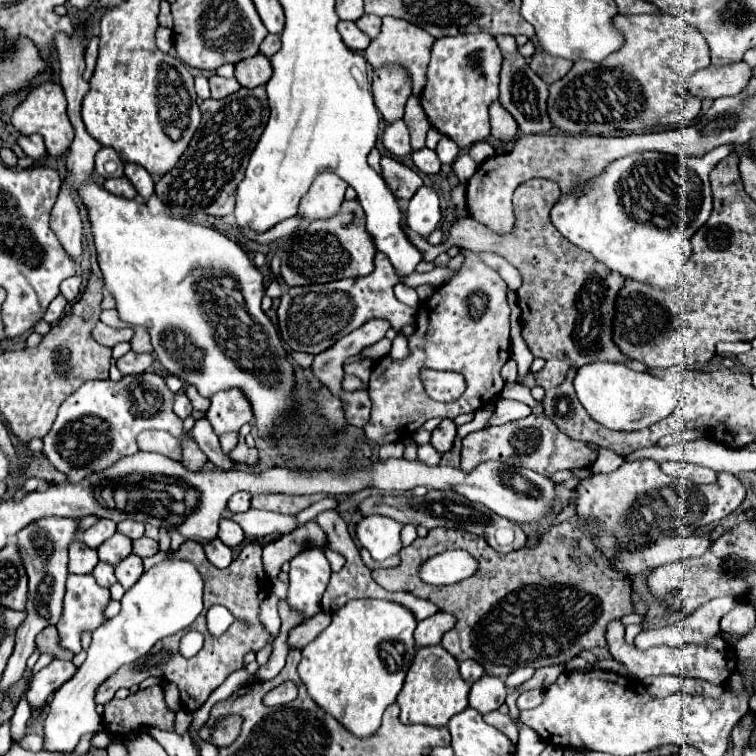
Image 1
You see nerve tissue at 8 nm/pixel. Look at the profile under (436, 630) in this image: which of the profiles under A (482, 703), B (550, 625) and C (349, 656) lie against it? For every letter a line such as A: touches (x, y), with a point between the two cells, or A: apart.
A: apart
B: touches (454, 625)
C: touches (413, 636)

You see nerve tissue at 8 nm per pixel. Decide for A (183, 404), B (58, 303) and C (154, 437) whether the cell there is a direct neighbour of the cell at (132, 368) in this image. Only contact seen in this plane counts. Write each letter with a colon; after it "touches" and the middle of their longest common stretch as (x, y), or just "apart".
A: apart
B: apart
C: apart

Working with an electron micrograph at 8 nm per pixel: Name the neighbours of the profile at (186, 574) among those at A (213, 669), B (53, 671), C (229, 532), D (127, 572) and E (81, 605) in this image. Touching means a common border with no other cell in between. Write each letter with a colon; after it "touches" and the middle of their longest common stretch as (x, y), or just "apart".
A: touches (131, 663)
B: touches (60, 686)
C: apart
D: touches (136, 581)
E: touches (98, 626)

